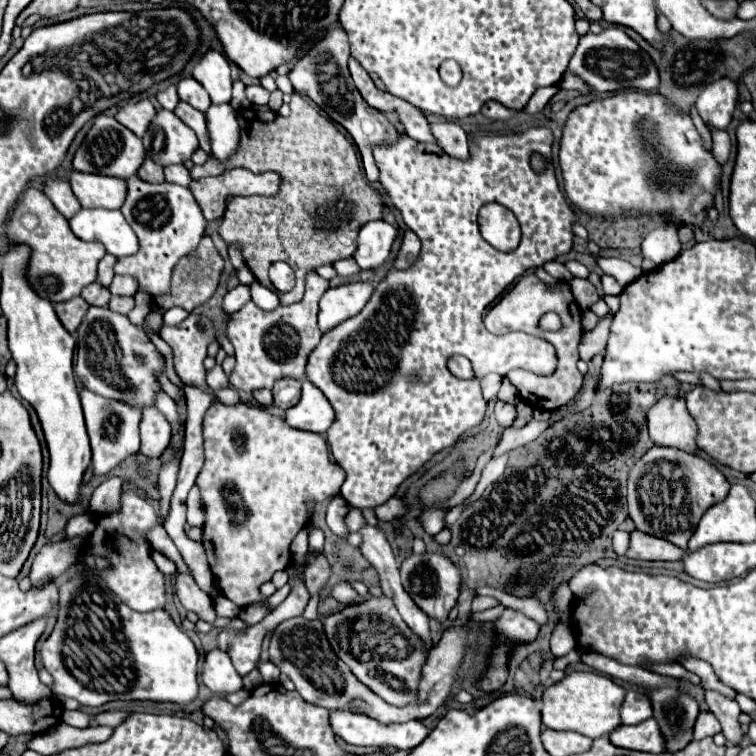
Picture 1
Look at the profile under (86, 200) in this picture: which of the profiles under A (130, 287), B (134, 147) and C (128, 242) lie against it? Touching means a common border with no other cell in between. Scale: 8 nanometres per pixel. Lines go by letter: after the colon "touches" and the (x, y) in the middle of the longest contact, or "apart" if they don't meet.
A: apart
B: touches (100, 174)
C: touches (101, 208)

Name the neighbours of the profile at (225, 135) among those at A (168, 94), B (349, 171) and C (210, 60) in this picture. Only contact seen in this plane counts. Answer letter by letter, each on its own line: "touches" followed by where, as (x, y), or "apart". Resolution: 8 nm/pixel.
A: apart
B: touches (236, 148)
C: touches (219, 104)

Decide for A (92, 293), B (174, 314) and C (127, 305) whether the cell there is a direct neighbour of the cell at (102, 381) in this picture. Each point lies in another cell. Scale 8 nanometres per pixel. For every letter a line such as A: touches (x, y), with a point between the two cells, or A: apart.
A: touches (99, 306)
B: apart
C: touches (115, 312)

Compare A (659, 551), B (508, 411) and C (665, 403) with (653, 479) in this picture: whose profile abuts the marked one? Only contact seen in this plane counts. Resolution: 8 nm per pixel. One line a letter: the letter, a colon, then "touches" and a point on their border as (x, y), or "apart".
A: touches (659, 538)
B: apart
C: touches (677, 447)

